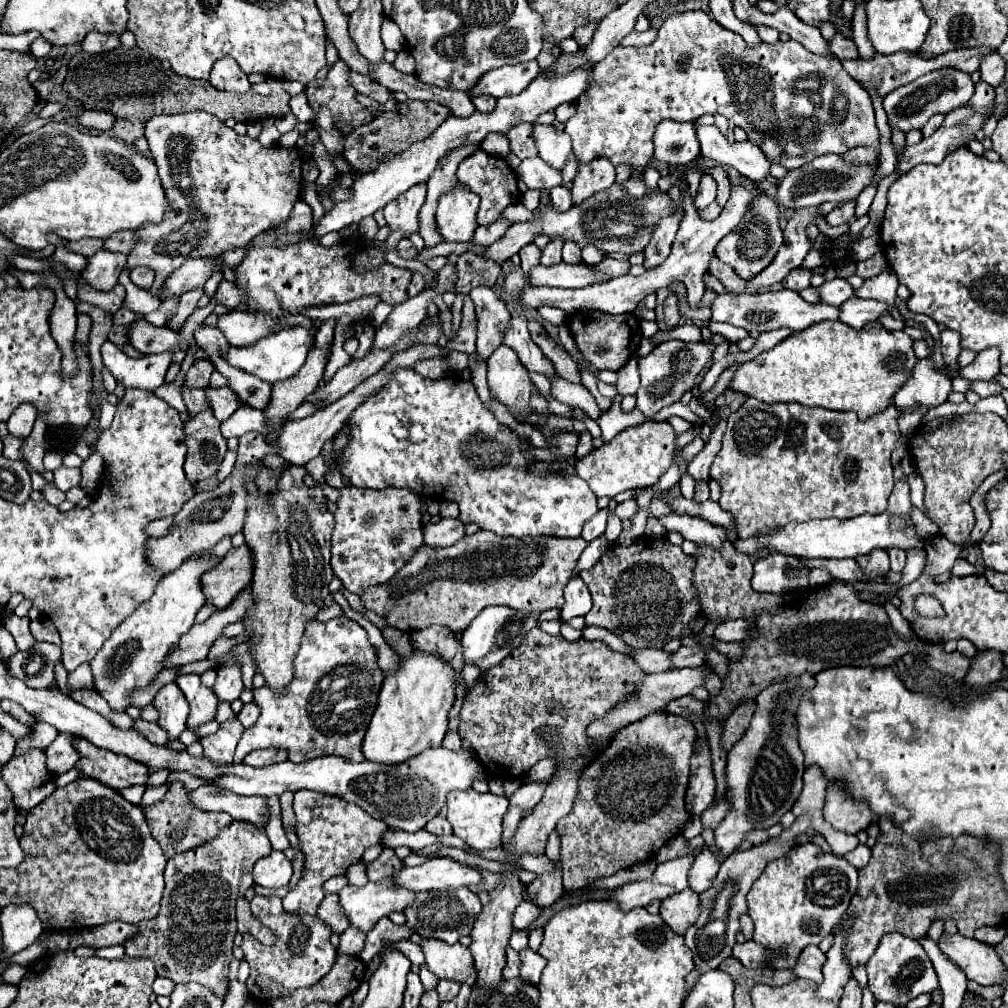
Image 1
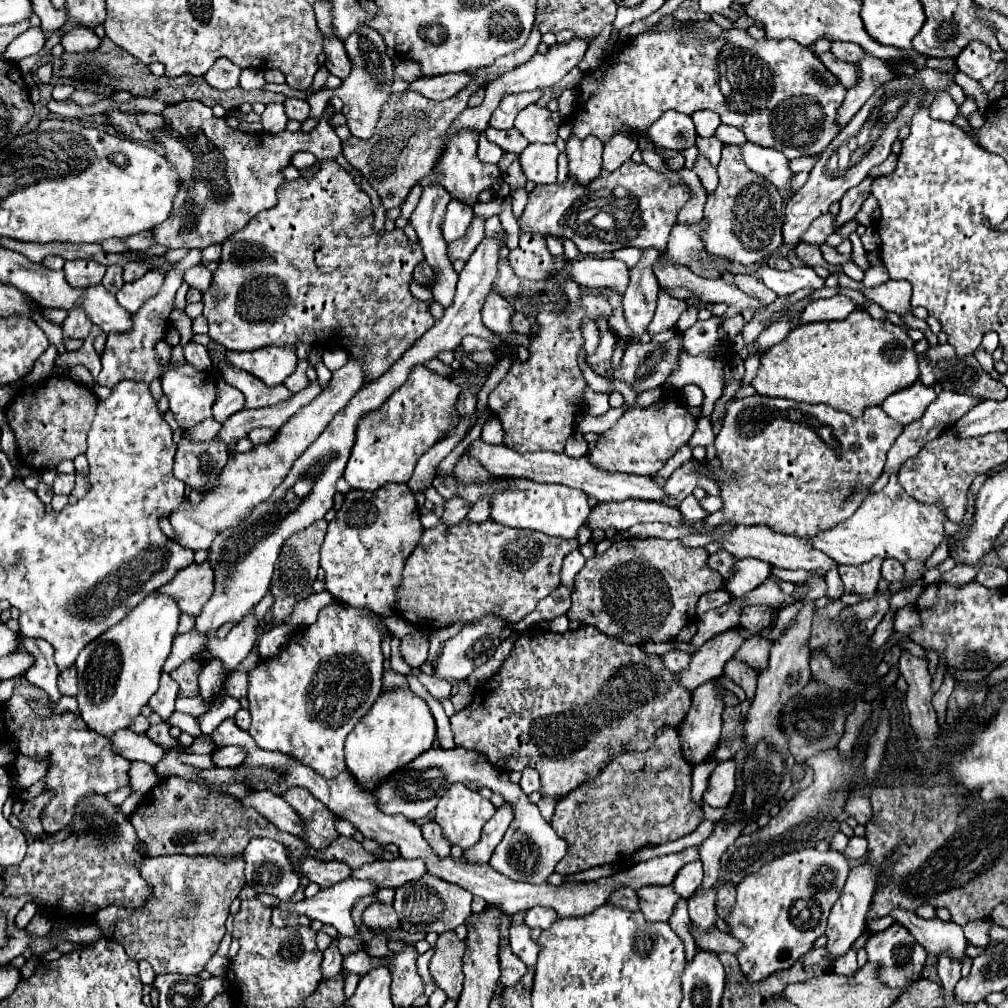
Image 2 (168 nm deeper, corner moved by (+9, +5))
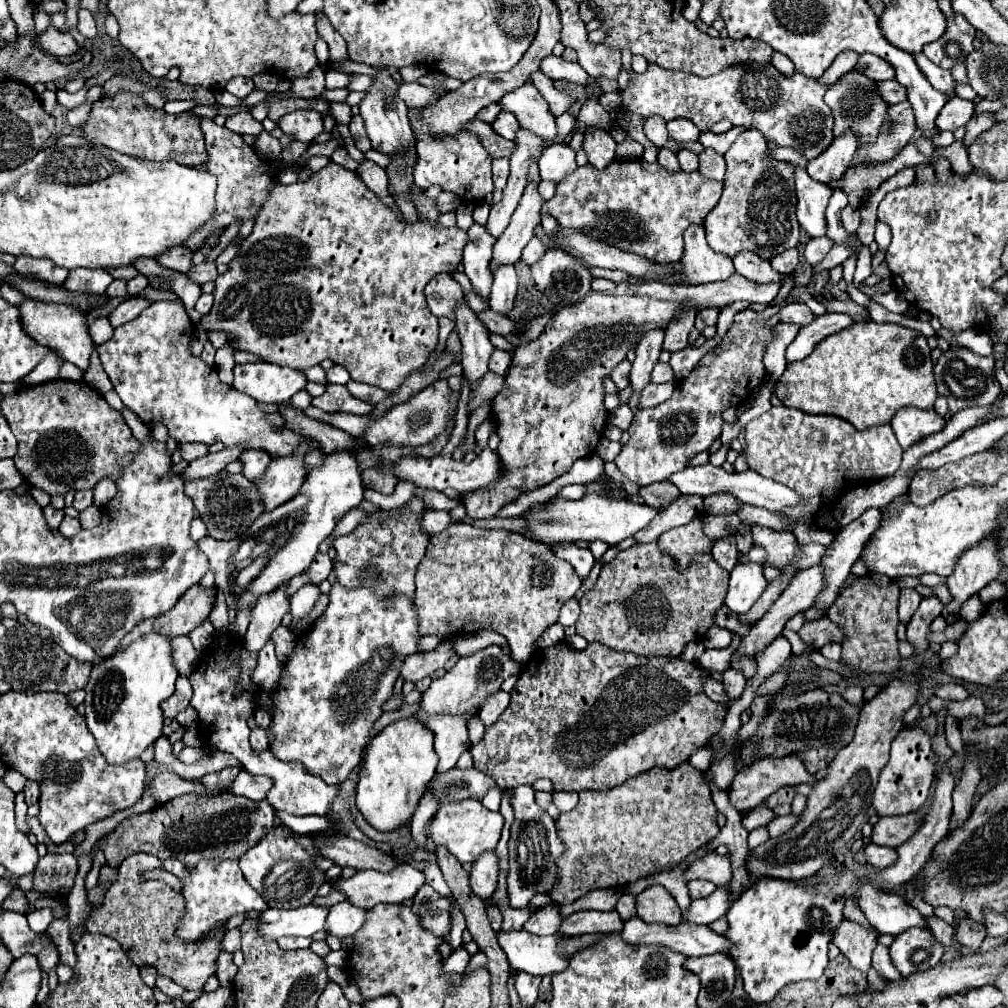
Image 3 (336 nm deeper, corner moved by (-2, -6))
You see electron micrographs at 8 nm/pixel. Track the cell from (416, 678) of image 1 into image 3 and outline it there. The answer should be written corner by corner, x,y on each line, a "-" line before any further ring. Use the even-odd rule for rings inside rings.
399,719
387,725
369,741
363,765
359,769
357,809
377,831
393,831
401,823
409,823
419,799
435,775
437,755
433,751
433,733
413,719

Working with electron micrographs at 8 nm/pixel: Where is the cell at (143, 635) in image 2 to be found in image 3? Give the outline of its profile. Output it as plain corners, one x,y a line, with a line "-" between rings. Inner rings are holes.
145,635
125,651
93,665
85,687
85,721
97,741
99,753
111,765
125,765
137,759
161,737
165,717
159,703
173,695
175,679
177,669
171,659
171,645
163,635

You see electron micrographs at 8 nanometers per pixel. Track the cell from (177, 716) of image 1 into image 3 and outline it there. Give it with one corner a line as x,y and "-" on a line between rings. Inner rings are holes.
179,677
175,693
161,703
161,709
163,709
165,717
175,719
177,713
181,713
189,707
189,701
191,701
191,683
187,677

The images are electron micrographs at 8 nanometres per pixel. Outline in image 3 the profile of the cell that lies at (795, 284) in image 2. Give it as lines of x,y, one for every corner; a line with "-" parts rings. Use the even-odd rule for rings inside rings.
739,251
733,257
733,263
739,275
755,283
783,283
785,281
785,275
773,271
769,261
761,259
759,255
753,255
751,251

